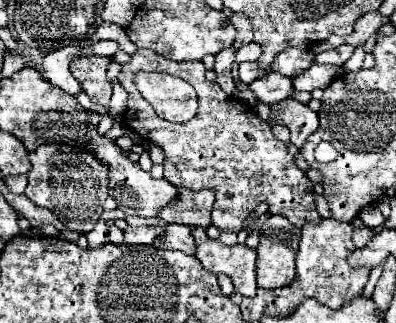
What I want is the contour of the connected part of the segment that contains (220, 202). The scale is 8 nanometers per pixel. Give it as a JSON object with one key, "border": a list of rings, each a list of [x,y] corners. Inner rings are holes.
{"border":[[[138,48],[130,54],[130,62],[122,64],[118,74],[118,82],[128,92],[128,110],[122,116],[122,122],[126,128],[164,150],[164,180],[176,188],[188,188],[194,192],[210,188],[216,194],[212,224],[218,230],[238,234],[244,228],[248,214],[252,214],[260,202],[268,204],[270,214],[288,218],[296,228],[318,224],[322,216],[316,210],[314,182],[296,166],[294,158],[286,152],[284,142],[274,138],[270,126],[256,116],[252,106],[226,96],[216,82],[204,78],[204,72],[206,68],[202,62],[174,62],[152,50]],[[140,70],[164,72],[190,82],[198,96],[198,114],[186,124],[166,122],[156,116],[132,82],[132,74]]]}

